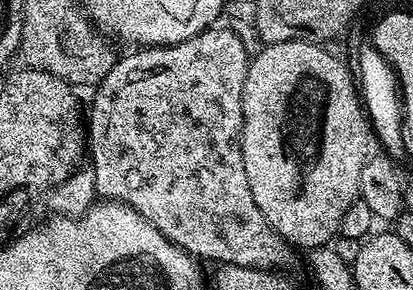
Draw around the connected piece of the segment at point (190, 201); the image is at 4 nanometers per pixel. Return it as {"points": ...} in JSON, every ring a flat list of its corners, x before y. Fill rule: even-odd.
{"points":[[228,25,209,26,208,30,198,33,181,43,175,43,169,47,146,47,133,50,133,55,117,58,114,69,106,73,101,83,95,84,96,96,92,99,92,112,87,112,86,125,88,143,90,146,90,170,96,182,96,193,101,200,114,203,125,203,132,207,154,229,158,229,177,247,187,251,197,260,217,259,215,262,229,267,259,267,261,269,284,269,288,258,294,254,293,248,285,243,277,235,276,230,262,217,262,209,258,209,254,201,254,193,250,193,250,181,246,181,246,161,242,157,242,145,240,134,244,132,244,86,246,85,246,73,250,62,250,53,242,41]]}

